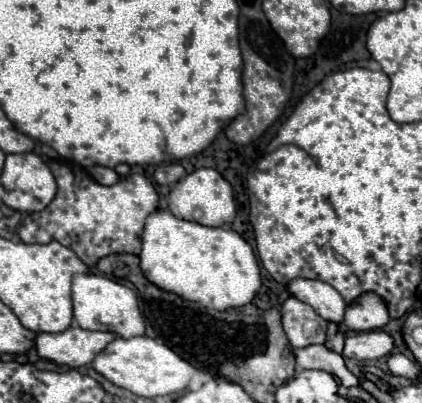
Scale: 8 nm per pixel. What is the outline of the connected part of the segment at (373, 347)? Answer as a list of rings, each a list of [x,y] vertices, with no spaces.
[[[366,331],[346,335],[344,357],[350,359],[380,359],[390,355],[394,349],[394,339],[384,331]]]

